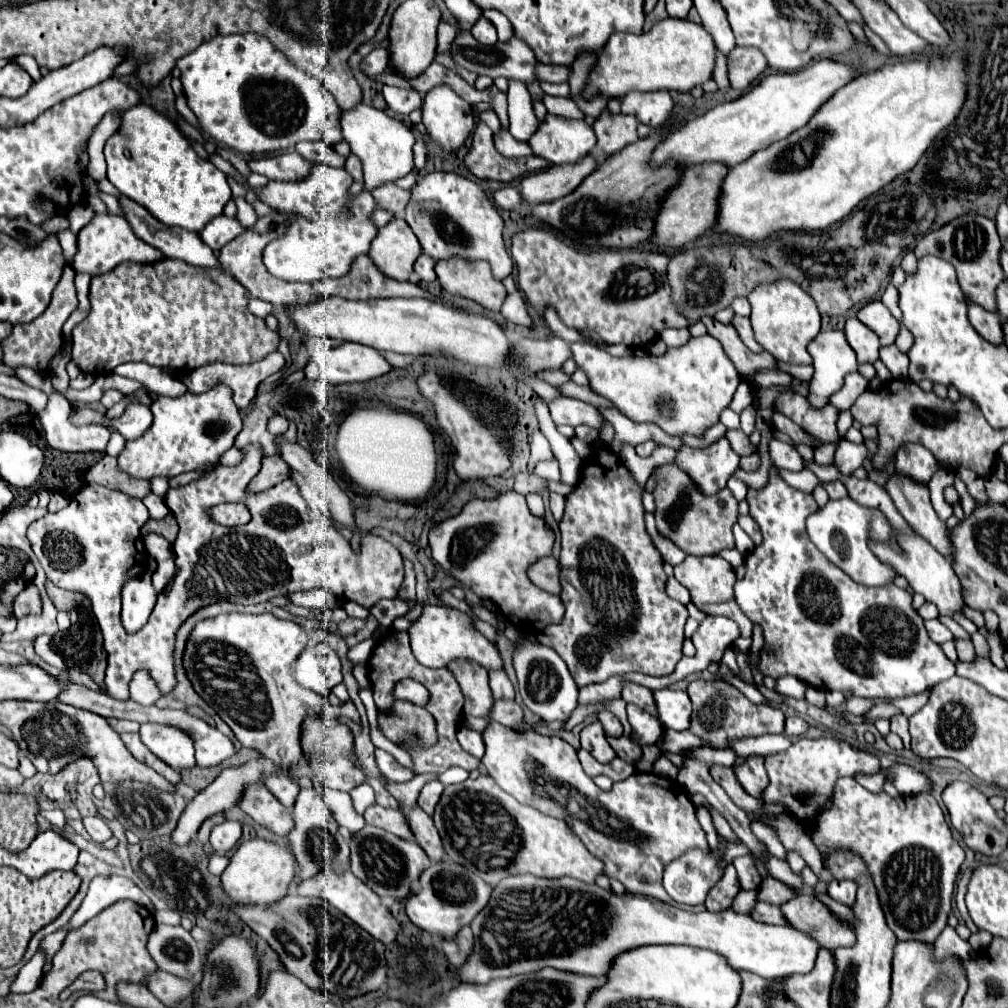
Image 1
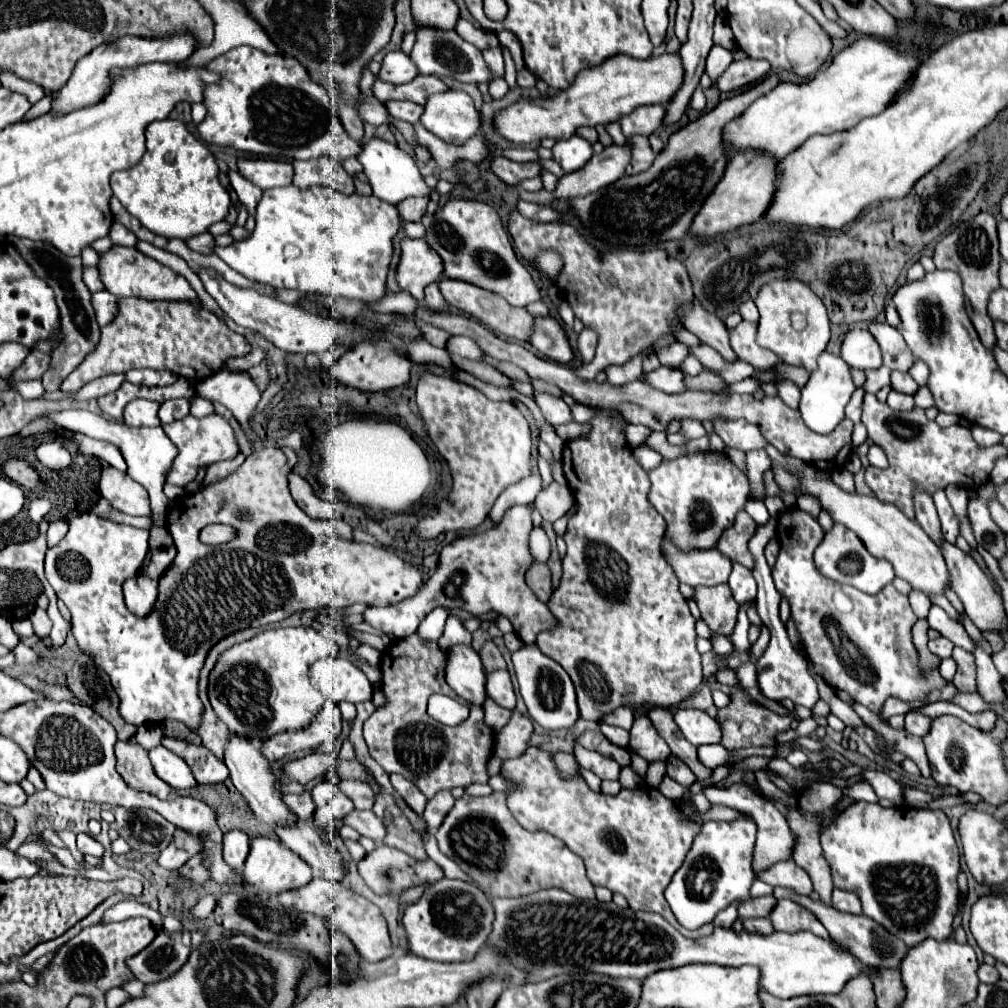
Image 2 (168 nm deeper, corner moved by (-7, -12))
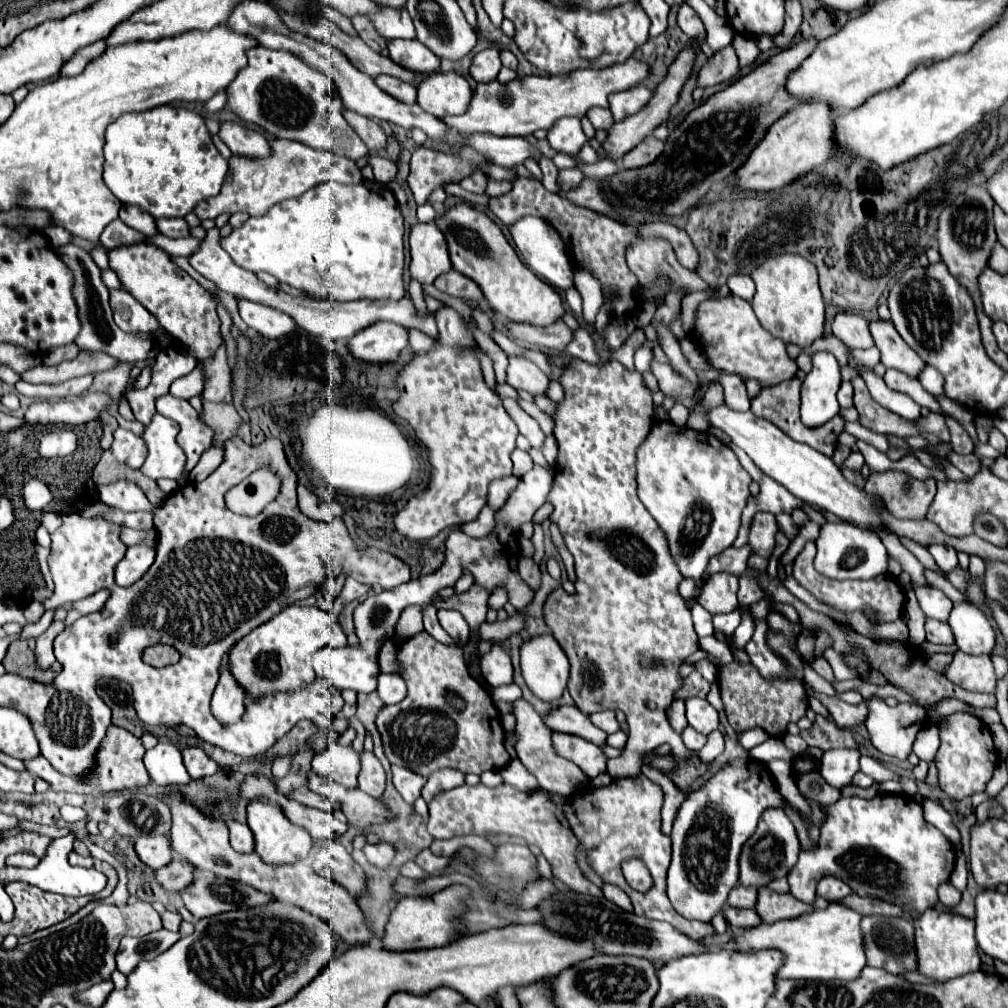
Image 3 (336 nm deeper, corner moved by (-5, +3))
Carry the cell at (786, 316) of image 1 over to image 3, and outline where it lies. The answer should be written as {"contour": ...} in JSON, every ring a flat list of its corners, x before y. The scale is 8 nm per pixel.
{"contour":[[797,253,775,255,765,259,751,277,757,285,751,307,763,329,767,329,773,337,783,339,785,343,795,343,799,347,809,347,823,335,825,303,817,283,817,269,811,261]]}

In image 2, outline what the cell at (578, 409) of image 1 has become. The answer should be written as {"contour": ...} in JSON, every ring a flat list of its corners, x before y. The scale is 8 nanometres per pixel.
{"contour":[[535,392,535,402,541,408,541,412,547,418,547,422,551,422,553,426,561,426,561,424,573,422,571,408,561,398,555,398,551,394,539,394,539,392]]}

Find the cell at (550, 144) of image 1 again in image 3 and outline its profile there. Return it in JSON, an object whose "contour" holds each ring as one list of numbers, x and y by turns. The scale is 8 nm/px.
{"contour":[[563,117,547,131,547,141,555,151,561,151,567,155,577,155,581,151,581,147,587,143,587,137,581,129,581,119]]}

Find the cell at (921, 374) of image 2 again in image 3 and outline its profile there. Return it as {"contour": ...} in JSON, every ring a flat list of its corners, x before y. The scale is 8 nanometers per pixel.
{"contour":[[931,365,925,367,925,373,921,373,919,381,921,381,921,385,923,385,931,395,935,395,935,397,945,397,945,389,943,389,943,383,945,383,945,381,943,381,941,373,939,373,937,369,933,369]]}

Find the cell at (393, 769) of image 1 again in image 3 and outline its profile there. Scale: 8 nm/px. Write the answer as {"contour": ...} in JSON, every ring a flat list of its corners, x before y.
{"contour":[[395,765,391,769,393,769,393,785,403,795,403,799,409,805,413,805,413,801,421,795,421,789,423,789,427,779,409,771,409,769,401,769,401,767,395,767]]}

